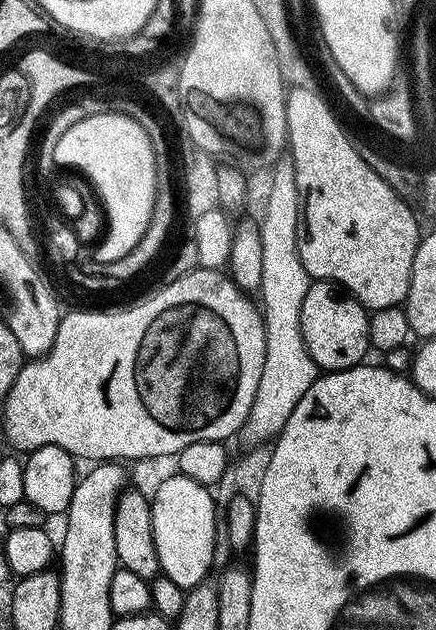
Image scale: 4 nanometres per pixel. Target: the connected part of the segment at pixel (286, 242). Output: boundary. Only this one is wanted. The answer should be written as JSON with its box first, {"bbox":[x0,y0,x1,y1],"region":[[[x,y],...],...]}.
{"bbox":[241,156,321,447],"region":[[[284,156],[279,159],[278,162],[274,163],[273,169],[275,170],[271,174],[271,191],[267,194],[267,207],[263,210],[263,226],[258,227],[258,232],[261,240],[264,244],[264,268],[262,269],[261,280],[263,281],[262,286],[257,291],[258,297],[263,297],[261,301],[261,313],[263,316],[263,327],[265,328],[265,368],[261,368],[261,380],[257,384],[257,396],[253,396],[253,408],[249,408],[249,416],[245,420],[243,429],[241,431],[241,438],[244,438],[248,447],[262,447],[264,444],[270,443],[272,440],[279,437],[284,430],[287,429],[289,423],[292,421],[291,418],[295,414],[295,409],[299,406],[299,401],[310,392],[311,389],[316,389],[317,383],[321,378],[321,371],[313,360],[313,356],[309,356],[309,352],[305,348],[305,340],[301,336],[301,304],[305,302],[305,292],[309,292],[311,283],[313,281],[310,274],[307,273],[305,264],[301,264],[301,256],[299,255],[299,249],[297,248],[297,232],[299,231],[299,193],[297,192],[297,180],[295,179],[295,165],[290,156]]]}

